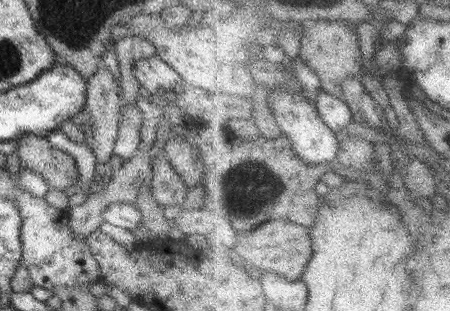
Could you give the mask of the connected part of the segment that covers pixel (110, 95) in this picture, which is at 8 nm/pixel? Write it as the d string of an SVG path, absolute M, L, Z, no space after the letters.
M101 63L95 76L86 82L84 108L94 117L91 132L93 132L93 153L96 161L107 166L118 136L121 101L122 98L117 94L115 77Z

